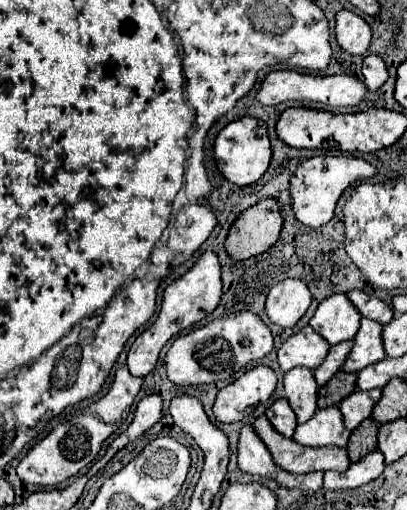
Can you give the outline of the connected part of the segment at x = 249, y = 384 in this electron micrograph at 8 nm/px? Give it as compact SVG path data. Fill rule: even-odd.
M258 365L244 373L234 383L220 389L214 401L214 415L220 423L236 423L248 417L256 405L268 401L272 391L276 389L278 377L274 369L266 365Z

